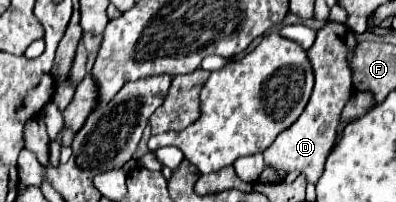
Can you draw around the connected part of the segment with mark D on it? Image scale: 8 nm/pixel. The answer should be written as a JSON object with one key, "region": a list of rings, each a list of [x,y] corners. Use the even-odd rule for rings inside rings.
{"region":[[[328,22],[324,28],[316,32],[316,40],[312,48],[308,48],[308,60],[314,70],[314,90],[310,96],[308,106],[304,108],[302,116],[294,126],[286,128],[274,144],[264,152],[266,166],[272,166],[276,170],[288,172],[300,172],[308,178],[308,182],[316,184],[322,170],[326,156],[334,148],[338,126],[340,126],[340,112],[348,98],[352,96],[352,74],[350,74],[350,62],[348,54],[354,52],[358,46],[356,34],[350,32],[348,26],[340,22]]]}

